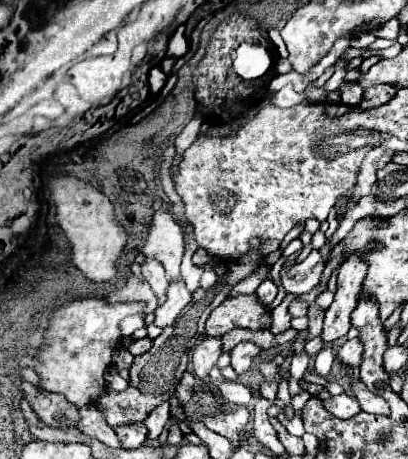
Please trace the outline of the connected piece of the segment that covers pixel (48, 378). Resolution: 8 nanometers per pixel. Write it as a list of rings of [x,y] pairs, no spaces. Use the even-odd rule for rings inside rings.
[[[96,297],[68,301],[58,307],[44,329],[44,341],[34,353],[34,371],[40,375],[40,389],[50,393],[62,393],[74,405],[86,405],[96,401],[106,387],[104,373],[110,367],[112,353],[120,343],[118,323],[126,315],[140,313],[142,307],[138,303],[118,303],[110,305]],[[70,349],[74,349],[74,363],[58,361],[58,357],[70,357]]]

